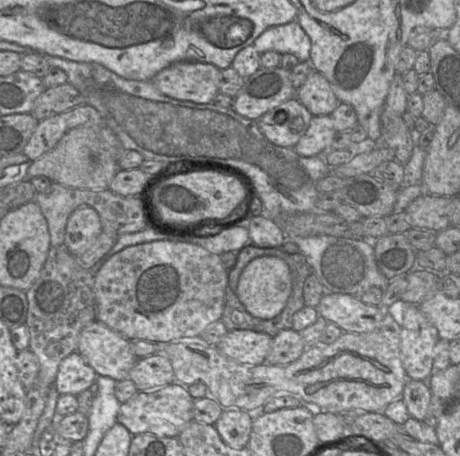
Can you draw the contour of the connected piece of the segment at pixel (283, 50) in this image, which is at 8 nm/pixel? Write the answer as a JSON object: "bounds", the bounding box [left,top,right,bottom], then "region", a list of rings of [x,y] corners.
{"bounds":[252,20,310,62],"region":[[[296,20],[266,29],[252,45],[260,54],[267,51],[281,55],[289,53],[296,56],[299,62],[310,57],[310,38]]]}

